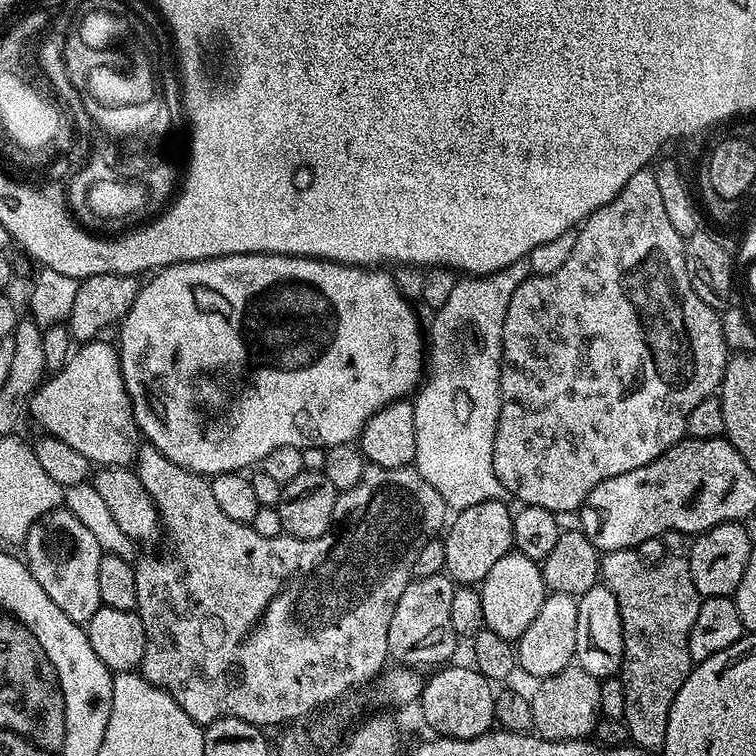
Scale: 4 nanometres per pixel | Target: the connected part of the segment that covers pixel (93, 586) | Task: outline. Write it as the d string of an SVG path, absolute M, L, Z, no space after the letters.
M64 506L38 518L38 522L30 526L22 545L22 559L28 565L30 574L38 578L38 586L42 586L46 594L50 594L50 602L54 602L54 606L58 606L62 614L66 614L75 624L81 626L87 625L88 620L94 618L94 614L102 607L98 594L98 562L101 555L97 539Z

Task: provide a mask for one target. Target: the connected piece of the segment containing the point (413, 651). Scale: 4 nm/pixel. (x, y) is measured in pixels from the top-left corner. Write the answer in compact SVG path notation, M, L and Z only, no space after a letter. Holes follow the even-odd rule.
M444 572L430 574L430 578L413 578L402 590L394 618L390 618L388 655L397 665L424 670L427 664L444 666L456 652L458 637L450 619L450 609L457 585ZM396 659L396 660L395 660Z

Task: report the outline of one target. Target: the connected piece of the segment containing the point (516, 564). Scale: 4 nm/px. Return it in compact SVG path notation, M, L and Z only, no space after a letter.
M515 550L507 552L498 558L498 562L494 562L490 574L486 574L486 578L480 581L478 591L482 598L485 628L494 630L494 634L513 642L526 634L526 626L530 626L530 622L534 622L534 617L538 615L538 610L542 610L546 595L540 564Z

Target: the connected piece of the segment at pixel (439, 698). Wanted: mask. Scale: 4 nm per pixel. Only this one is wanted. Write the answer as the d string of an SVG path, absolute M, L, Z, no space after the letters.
M444 666L436 672L432 677L424 680L424 689L420 691L420 699L418 701L418 709L424 715L424 720L430 727L436 731L435 735L440 738L449 740L469 740L470 738L478 738L482 734L493 731L495 721L495 698L497 693L492 690L494 688L493 681L487 680L481 672L476 671L475 667L468 668L452 668L453 666Z

